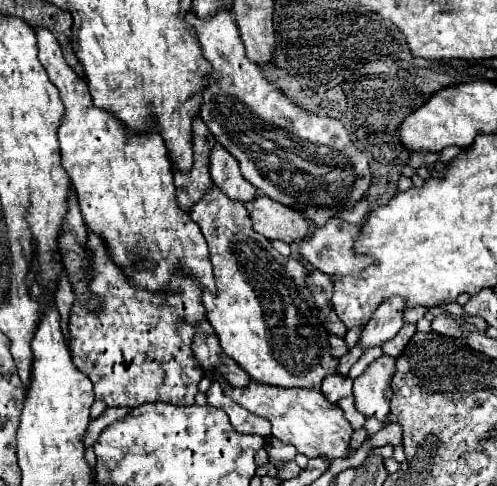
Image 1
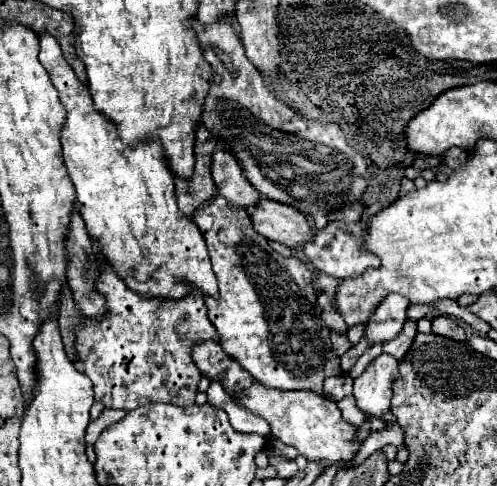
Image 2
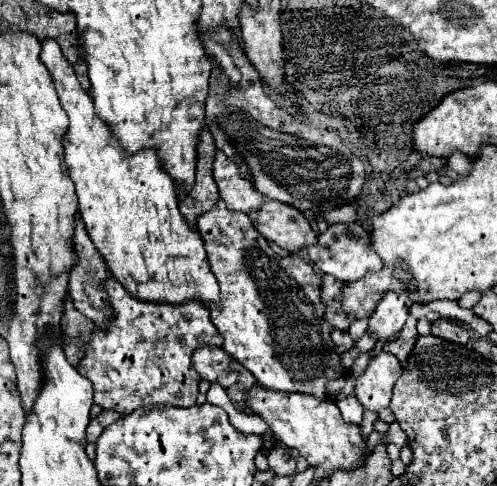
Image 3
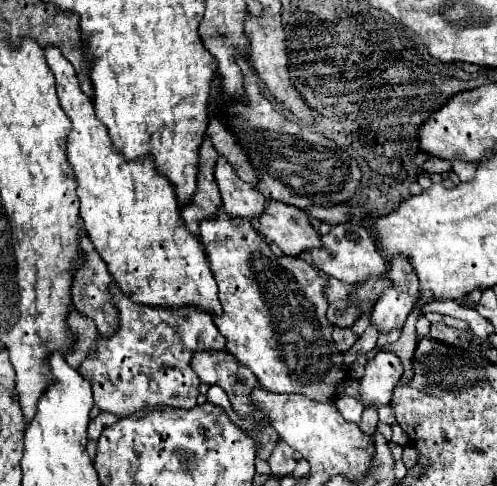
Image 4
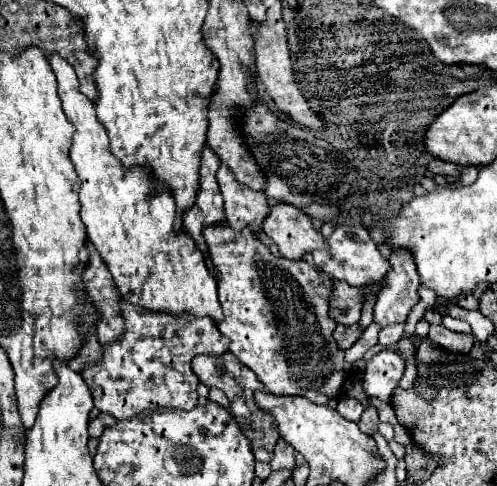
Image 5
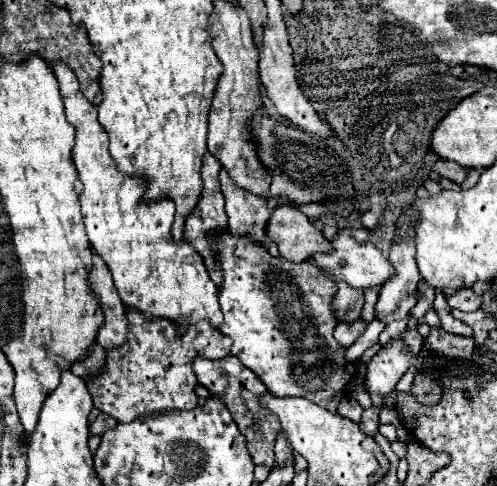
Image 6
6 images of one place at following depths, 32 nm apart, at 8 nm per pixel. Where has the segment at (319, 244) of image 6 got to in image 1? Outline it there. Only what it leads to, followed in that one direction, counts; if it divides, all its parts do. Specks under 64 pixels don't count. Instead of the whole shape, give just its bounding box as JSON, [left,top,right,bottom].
[248,196,308,244]

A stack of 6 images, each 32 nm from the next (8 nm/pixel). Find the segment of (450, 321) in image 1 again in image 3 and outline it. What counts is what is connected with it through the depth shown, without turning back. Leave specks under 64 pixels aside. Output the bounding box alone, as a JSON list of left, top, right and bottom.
[432,320,470,344]

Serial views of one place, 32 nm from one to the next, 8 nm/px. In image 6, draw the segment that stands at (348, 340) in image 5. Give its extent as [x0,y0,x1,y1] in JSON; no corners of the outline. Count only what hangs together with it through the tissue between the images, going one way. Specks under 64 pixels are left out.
[334,320,366,348]

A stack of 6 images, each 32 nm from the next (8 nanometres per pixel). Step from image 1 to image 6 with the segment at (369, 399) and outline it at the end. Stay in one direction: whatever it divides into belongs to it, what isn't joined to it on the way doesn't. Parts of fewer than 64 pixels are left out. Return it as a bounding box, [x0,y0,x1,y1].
[368,328,424,396]

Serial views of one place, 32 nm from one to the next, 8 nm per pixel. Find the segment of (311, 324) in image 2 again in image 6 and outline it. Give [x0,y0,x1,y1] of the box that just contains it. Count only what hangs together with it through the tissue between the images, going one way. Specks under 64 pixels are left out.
[210,232,354,414]

